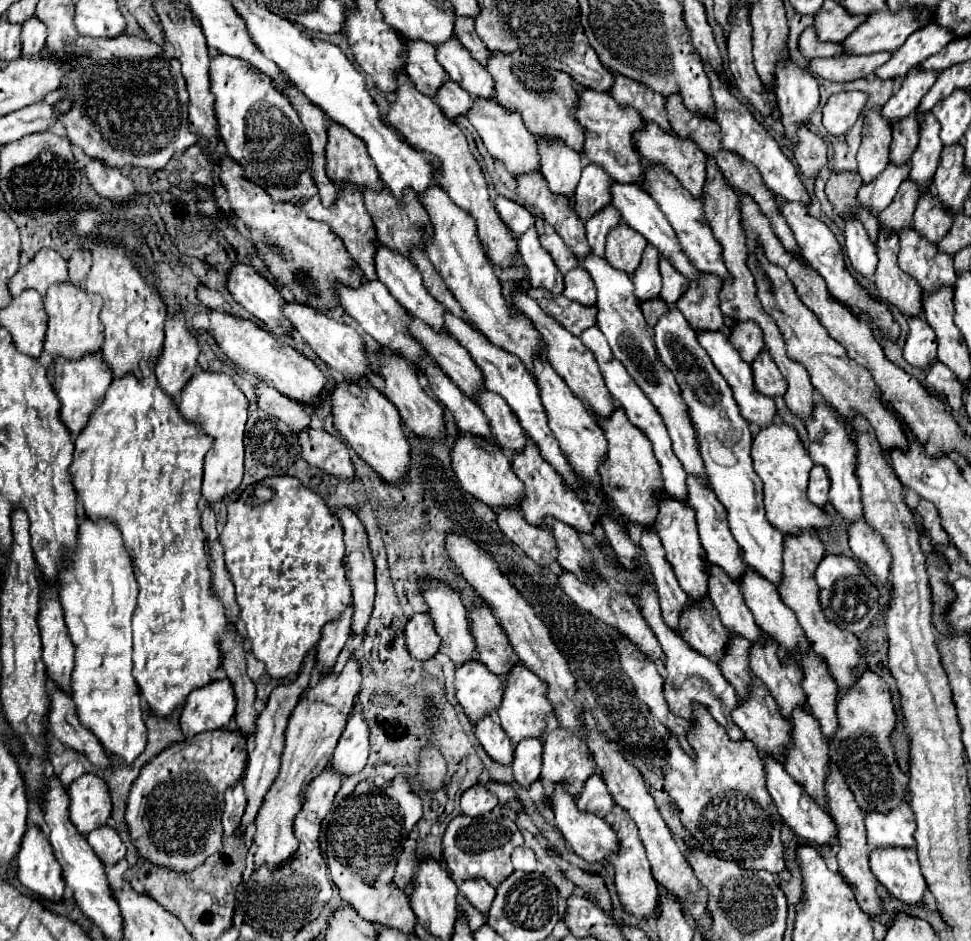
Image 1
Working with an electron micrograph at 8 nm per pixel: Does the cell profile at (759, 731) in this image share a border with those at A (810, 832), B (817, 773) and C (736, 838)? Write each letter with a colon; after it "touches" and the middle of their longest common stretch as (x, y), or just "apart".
A: touches (773, 757)
B: touches (787, 742)
C: touches (753, 745)

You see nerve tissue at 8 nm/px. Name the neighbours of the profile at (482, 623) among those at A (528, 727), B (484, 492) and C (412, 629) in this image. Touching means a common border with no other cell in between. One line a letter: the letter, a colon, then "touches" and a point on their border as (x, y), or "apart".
A: touches (510, 669)
B: apart
C: apart

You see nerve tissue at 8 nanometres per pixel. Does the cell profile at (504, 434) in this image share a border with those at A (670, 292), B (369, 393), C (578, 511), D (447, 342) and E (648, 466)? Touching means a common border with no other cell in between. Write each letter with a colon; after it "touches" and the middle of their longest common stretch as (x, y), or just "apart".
A: apart
B: apart
C: touches (523, 448)
D: touches (478, 392)
E: apart

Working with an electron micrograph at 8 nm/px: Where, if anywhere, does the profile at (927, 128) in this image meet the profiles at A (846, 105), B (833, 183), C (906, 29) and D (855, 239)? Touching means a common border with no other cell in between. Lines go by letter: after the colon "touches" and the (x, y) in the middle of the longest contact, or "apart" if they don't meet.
A: apart
B: apart
C: apart
D: apart

